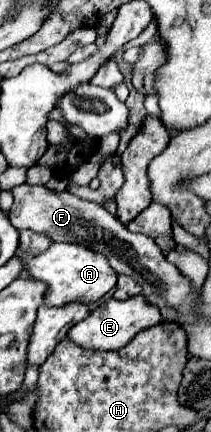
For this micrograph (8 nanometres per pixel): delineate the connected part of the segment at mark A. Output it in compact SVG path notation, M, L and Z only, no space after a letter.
M55 242L47 252L43 252L37 258L31 258L27 262L27 270L33 278L45 282L49 286L45 294L45 304L49 306L61 306L67 302L95 302L105 292L109 292L117 284L117 272L111 268L109 260L93 252L85 244L69 244L69 242Z

